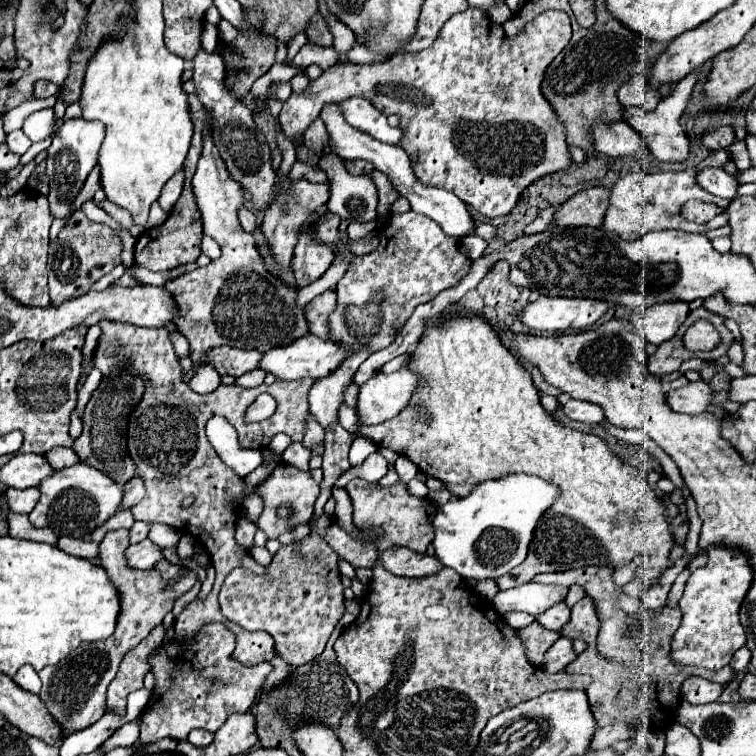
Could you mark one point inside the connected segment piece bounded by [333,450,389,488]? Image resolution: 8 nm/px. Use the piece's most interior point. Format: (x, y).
(375, 466)

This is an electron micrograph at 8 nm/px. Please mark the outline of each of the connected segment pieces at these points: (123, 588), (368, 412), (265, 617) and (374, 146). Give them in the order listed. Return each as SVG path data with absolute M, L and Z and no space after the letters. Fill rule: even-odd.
M125 528L109 530L99 544L99 560L107 568L111 580L115 582L121 594L121 616L119 616L115 634L107 638L105 642L95 642L95 644L83 642L83 646L73 650L61 666L53 666L53 668L47 666L39 672L41 682L43 682L39 698L47 706L47 710L53 714L53 718L61 724L65 736L95 724L105 714L105 690L109 682L115 678L123 656L131 648L135 648L143 638L147 638L149 632L157 624L163 622L165 614L171 612L175 598L191 590L193 584L197 582L197 572L187 566L181 566L173 584L169 582L163 584L163 576L155 568L135 570L127 566L127 560L123 558L127 546L129 546L129 532Z
M401 368L393 374L379 372L359 390L359 424L381 424L395 418L399 410L407 408L407 400L411 400L411 394L419 390L423 382L423 374L415 374L411 368Z
M309 534L295 544L285 544L273 556L273 562L263 576L257 576L247 568L235 568L223 582L219 604L227 620L243 626L245 630L269 632L275 638L277 654L281 654L291 666L303 666L323 652L335 624L343 616L343 586L339 582L337 554L317 534Z
M327 104L327 106L323 106L323 110L321 110L319 116L321 116L321 120L323 120L325 126L327 126L329 140L331 140L331 150L333 150L337 156L347 158L347 160L361 158L361 160L371 162L377 170L381 170L381 172L393 182L393 186L401 192L401 196L405 196L405 198L411 202L411 210L433 218L433 220L443 228L443 232L447 232L449 236L461 240L461 238L469 236L469 234L475 230L473 216L469 214L465 202L459 200L459 198L455 198L455 194L451 194L451 192L447 192L447 190L423 186L423 184L413 176L413 168L411 168L411 162L409 162L409 156L405 154L405 150L403 150L401 146L383 144L383 142L371 138L369 134L363 134L361 130L355 130L353 126L347 126L347 120L343 118L343 114L339 114L339 104Z

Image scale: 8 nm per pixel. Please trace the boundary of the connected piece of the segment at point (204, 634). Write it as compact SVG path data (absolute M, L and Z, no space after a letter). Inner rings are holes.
M207 624L189 648L169 642L151 654L151 670L155 674L155 690L141 714L141 742L157 742L161 738L185 740L193 728L217 732L235 712L247 712L261 690L271 664L243 666L231 658L236 638L223 624Z

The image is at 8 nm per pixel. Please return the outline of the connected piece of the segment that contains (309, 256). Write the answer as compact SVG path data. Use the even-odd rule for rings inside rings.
M299 234L299 242L293 254L293 270L297 286L303 288L315 282L329 268L331 260L333 260L333 250L323 248L323 244L317 244L311 238Z

